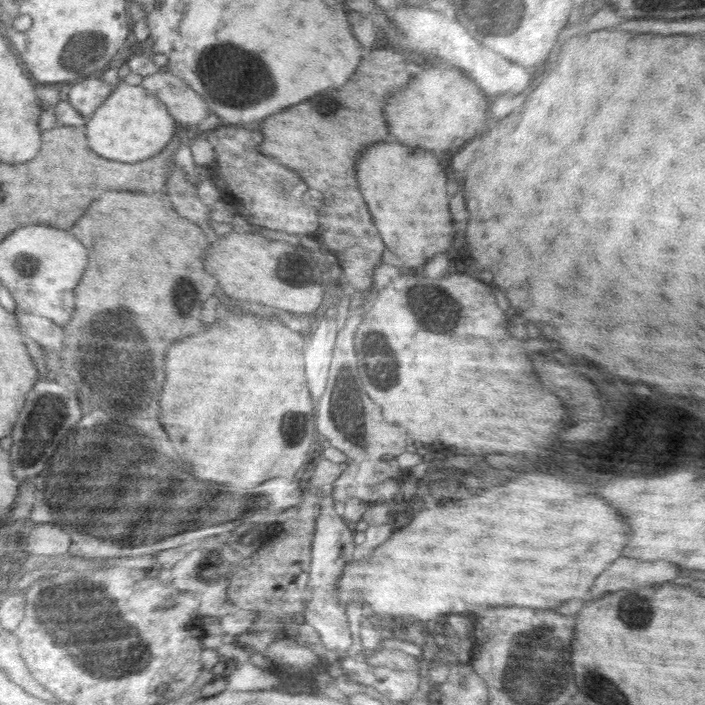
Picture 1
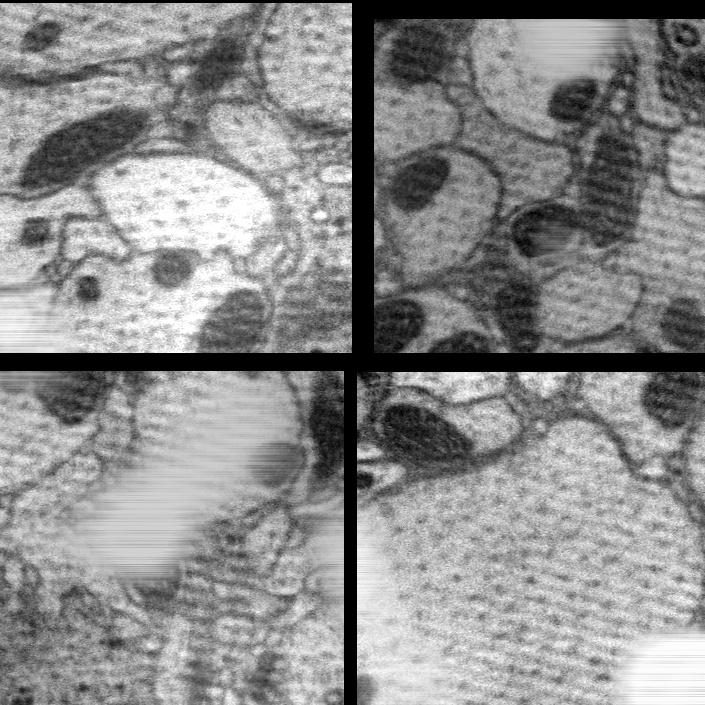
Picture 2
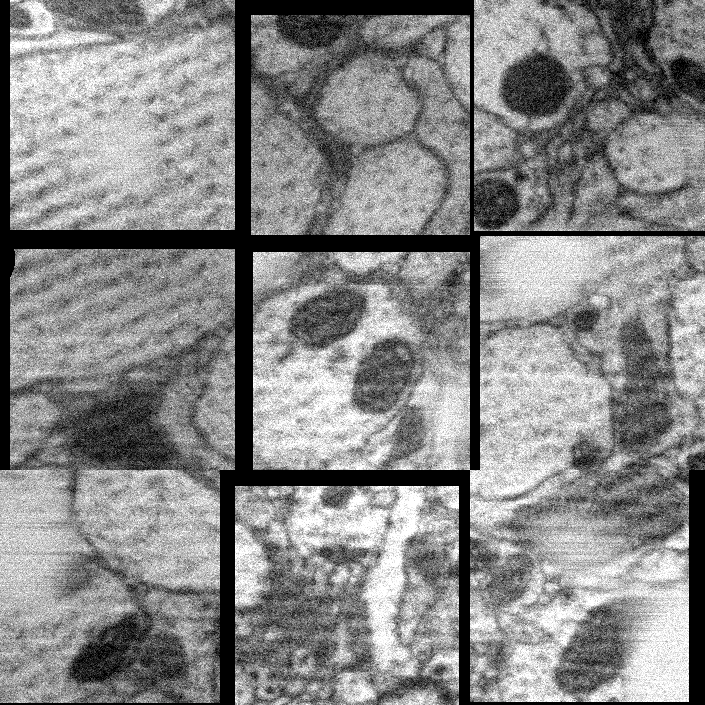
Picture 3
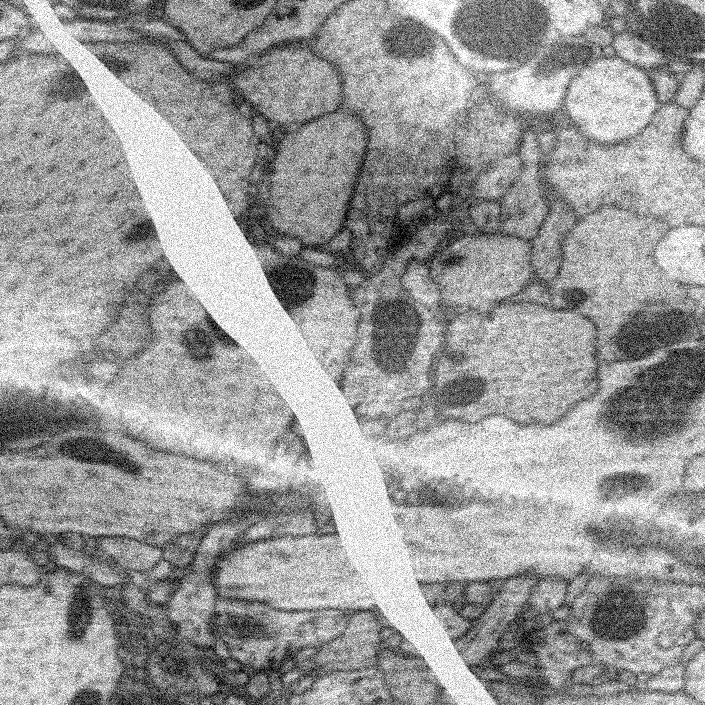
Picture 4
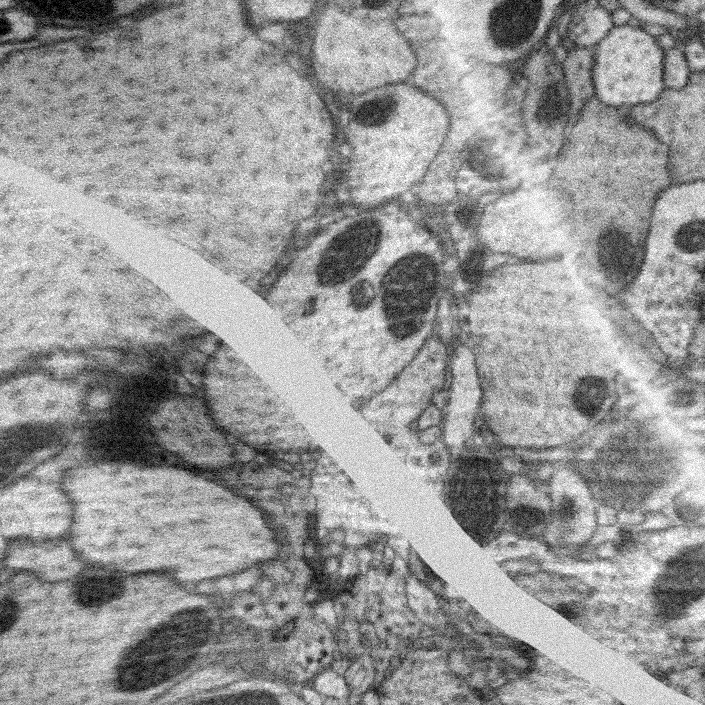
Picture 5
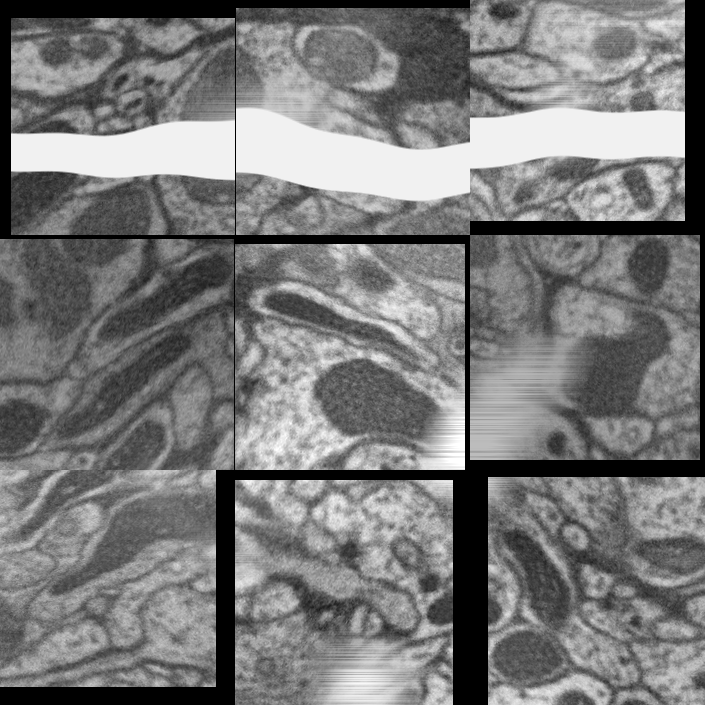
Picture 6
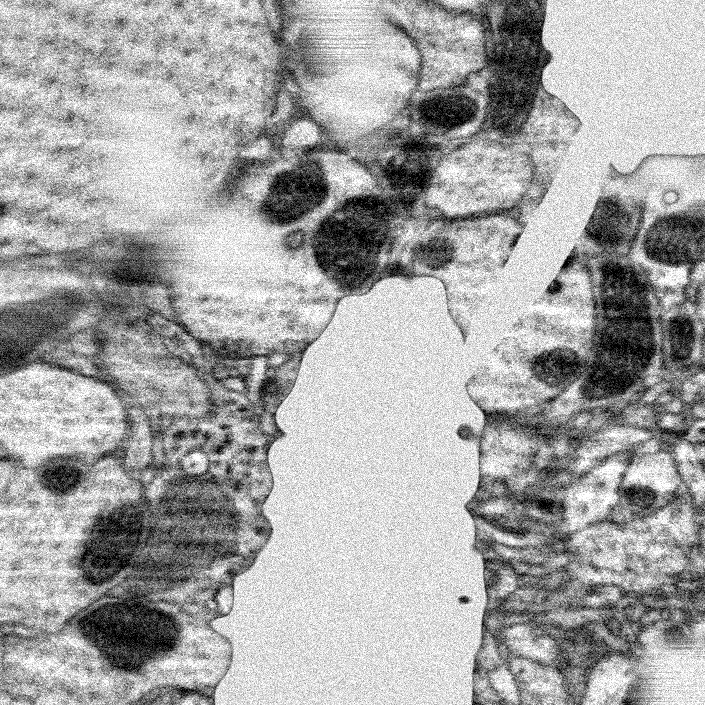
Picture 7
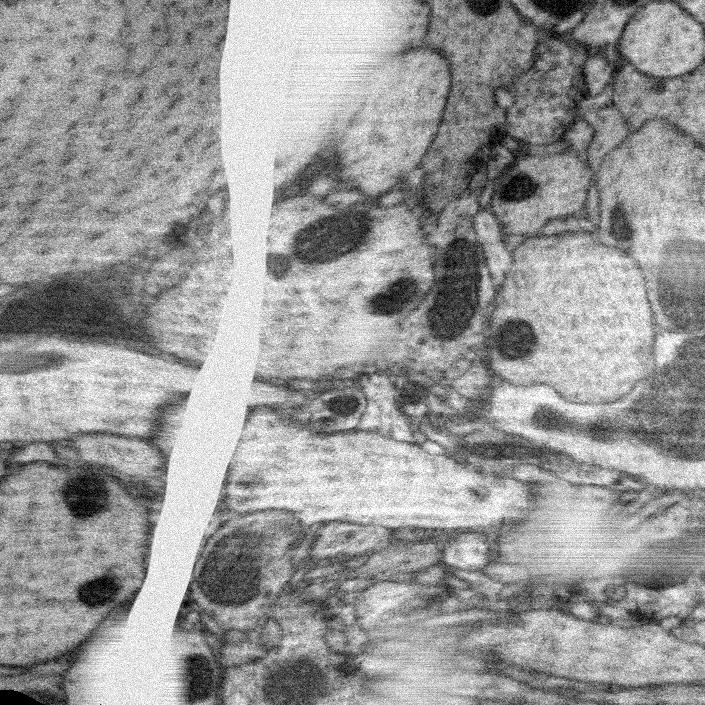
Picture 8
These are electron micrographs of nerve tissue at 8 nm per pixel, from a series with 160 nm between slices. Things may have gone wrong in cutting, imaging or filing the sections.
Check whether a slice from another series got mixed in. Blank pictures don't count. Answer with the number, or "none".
6

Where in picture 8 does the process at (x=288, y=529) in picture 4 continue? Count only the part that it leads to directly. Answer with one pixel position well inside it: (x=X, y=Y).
(x=383, y=415)

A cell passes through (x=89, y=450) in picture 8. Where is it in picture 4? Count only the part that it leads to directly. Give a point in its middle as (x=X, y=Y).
(x=128, y=554)

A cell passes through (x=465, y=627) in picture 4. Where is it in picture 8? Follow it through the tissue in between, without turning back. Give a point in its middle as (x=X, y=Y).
(x=468, y=550)

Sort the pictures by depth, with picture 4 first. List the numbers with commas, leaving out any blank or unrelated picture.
4, 8, 1, 3, 5, 2, 7

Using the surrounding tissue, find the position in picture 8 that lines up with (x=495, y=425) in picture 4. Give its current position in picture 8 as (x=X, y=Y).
(x=539, y=391)

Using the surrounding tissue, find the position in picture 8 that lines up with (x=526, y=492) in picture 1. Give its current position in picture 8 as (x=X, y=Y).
(x=284, y=404)

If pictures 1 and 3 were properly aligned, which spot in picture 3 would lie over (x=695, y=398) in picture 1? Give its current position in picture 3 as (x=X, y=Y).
(x=62, y=388)

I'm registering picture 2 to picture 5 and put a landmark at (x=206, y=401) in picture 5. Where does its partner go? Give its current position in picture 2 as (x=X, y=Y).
(x=250, y=84)

